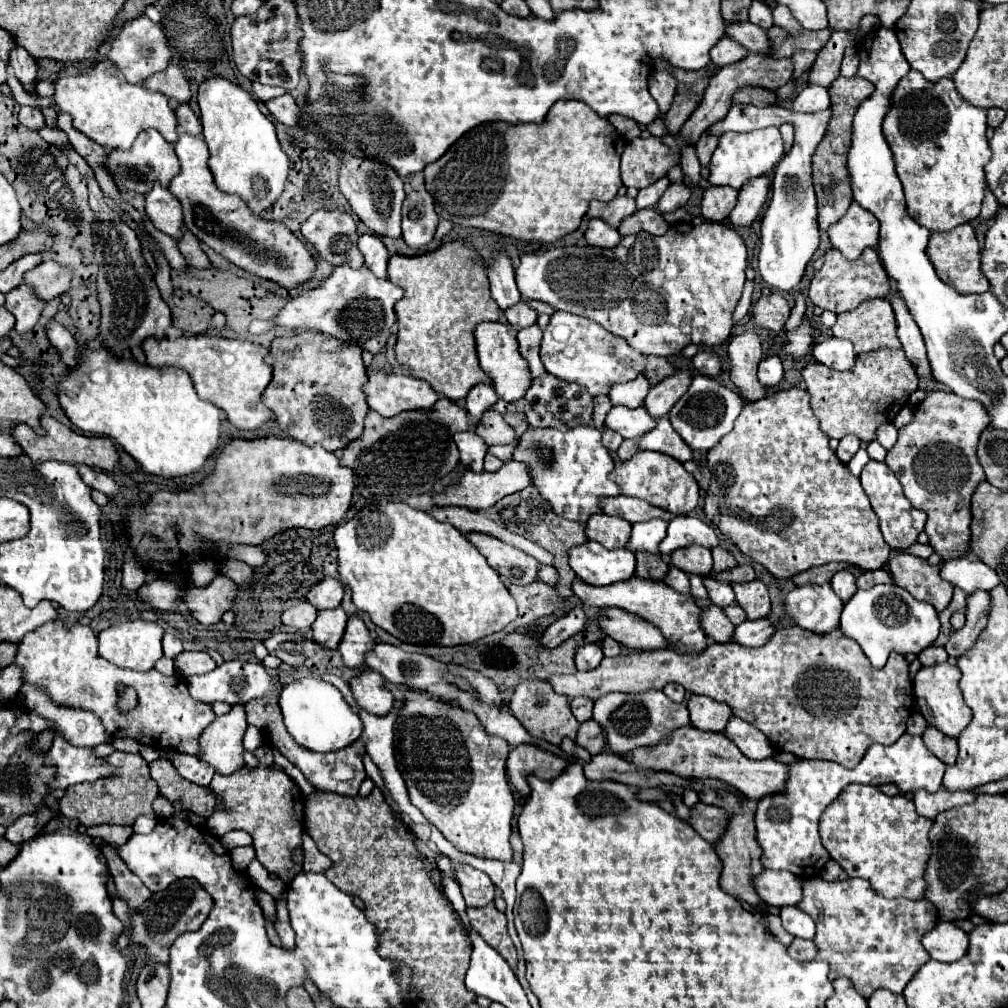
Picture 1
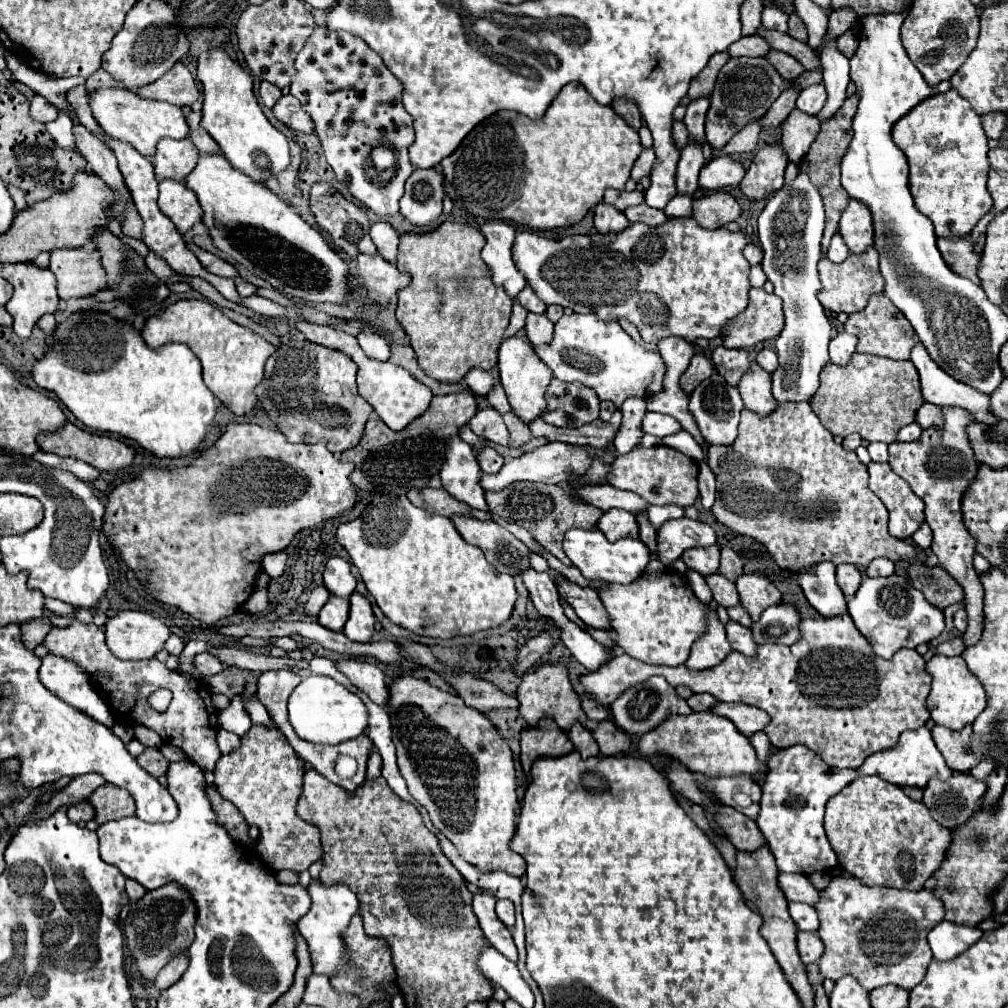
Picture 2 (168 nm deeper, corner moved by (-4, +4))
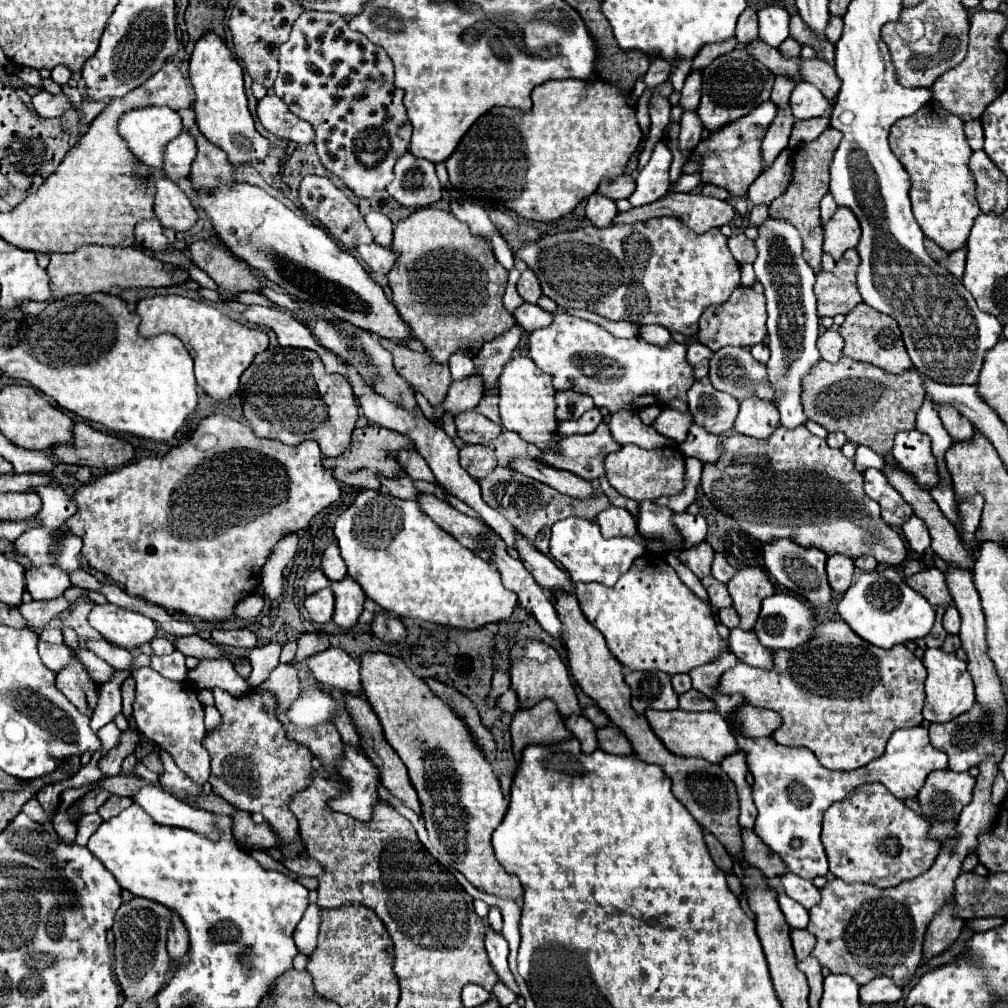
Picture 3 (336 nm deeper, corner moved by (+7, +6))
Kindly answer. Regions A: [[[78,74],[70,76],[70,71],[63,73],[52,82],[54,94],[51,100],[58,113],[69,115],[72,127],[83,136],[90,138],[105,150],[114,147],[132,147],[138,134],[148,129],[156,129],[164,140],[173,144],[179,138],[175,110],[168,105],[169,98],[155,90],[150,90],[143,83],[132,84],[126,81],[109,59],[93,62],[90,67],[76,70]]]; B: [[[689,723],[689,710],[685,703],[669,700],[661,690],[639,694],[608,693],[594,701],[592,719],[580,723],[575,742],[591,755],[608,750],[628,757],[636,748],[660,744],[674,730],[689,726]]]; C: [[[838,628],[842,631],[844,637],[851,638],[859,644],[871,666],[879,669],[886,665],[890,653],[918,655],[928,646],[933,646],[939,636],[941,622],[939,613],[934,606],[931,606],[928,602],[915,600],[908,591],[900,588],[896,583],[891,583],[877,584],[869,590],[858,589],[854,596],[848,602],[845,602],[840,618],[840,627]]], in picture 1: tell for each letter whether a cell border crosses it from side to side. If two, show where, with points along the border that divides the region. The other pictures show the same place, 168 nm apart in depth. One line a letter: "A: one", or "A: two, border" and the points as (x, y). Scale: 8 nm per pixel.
A: one
B: two, border (592, 719), (604, 732), (606, 749)
C: one

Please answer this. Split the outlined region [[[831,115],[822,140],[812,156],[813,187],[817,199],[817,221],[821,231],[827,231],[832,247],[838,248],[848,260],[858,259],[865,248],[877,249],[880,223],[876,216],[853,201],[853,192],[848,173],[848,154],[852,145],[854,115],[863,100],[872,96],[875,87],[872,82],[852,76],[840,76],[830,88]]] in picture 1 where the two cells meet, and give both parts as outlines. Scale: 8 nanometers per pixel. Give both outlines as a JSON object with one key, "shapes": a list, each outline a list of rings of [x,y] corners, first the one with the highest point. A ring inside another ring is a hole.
{"shapes":[[[[856,75],[851,78],[840,76],[827,89],[831,99],[831,115],[824,136],[818,148],[816,148],[815,155],[812,156],[813,187],[817,199],[818,212],[817,221],[821,231],[828,231],[832,224],[842,218],[842,215],[848,211],[848,207],[853,202],[847,161],[852,145],[854,115],[856,115],[862,101],[872,96],[875,87],[872,82]]],[[[853,201],[842,218],[828,228],[827,236],[832,247],[838,248],[848,260],[856,260],[865,248],[877,249],[879,231],[876,216]]]]}

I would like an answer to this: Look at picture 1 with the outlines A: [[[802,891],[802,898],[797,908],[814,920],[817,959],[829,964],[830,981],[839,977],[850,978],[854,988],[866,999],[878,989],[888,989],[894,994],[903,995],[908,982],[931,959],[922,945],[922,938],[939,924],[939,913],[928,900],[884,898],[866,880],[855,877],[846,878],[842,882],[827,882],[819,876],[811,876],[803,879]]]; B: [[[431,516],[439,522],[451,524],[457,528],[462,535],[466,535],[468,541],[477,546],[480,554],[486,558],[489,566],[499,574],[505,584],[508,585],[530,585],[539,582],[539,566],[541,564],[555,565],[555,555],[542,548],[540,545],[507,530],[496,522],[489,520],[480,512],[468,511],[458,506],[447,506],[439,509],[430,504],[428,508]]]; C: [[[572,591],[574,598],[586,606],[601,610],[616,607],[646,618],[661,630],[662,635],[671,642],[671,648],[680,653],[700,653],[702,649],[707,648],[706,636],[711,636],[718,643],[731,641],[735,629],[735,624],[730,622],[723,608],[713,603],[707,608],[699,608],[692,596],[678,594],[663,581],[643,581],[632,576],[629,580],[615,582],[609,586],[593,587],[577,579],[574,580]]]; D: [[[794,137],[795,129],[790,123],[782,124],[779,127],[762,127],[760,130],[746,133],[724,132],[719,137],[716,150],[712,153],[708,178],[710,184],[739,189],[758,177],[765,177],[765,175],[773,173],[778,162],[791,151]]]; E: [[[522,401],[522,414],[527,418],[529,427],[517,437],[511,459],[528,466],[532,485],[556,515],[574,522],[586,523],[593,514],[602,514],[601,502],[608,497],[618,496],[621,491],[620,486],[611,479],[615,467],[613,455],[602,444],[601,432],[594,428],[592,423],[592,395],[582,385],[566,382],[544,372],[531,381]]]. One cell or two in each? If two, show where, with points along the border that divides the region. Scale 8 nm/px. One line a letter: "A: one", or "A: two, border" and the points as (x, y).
A: one
B: two, border (466, 535), (470, 532), (486, 533), (528, 553), (540, 564)
C: two, border (701, 608), (698, 614), (698, 622), (700, 628), (707, 635)
D: two, border (778, 127), (777, 129), (785, 144), (785, 155)
E: two, border (591, 422), (570, 427), (566, 430), (551, 426), (529, 427)

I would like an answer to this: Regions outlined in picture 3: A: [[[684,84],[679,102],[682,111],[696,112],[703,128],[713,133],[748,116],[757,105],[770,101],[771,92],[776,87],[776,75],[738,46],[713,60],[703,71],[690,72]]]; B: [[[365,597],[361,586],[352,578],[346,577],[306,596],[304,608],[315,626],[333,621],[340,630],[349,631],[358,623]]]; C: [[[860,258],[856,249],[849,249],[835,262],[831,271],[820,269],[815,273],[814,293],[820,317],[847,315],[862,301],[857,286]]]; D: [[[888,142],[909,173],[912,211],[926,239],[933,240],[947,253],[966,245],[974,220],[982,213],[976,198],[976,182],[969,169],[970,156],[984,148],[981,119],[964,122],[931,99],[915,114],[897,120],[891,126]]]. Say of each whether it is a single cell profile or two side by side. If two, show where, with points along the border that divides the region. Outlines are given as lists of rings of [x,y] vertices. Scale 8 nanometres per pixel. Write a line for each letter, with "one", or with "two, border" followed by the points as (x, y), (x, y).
A: two, border (701, 71), (701, 92), (696, 111)
B: two, border (330, 587), (334, 595), (332, 620)
C: one
D: two, border (964, 122), (964, 135), (968, 146), (973, 151)

